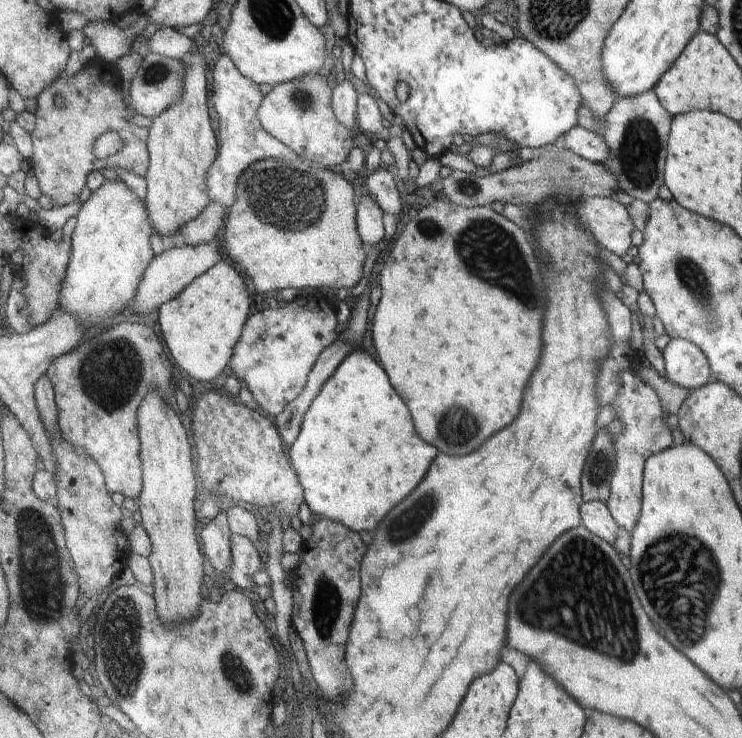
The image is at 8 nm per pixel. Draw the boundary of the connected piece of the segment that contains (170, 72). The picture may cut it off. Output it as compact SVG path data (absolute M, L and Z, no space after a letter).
M149 52L136 70L130 82L130 104L138 114L149 116L151 119L158 117L163 112L179 106L186 93L187 66L186 62Z

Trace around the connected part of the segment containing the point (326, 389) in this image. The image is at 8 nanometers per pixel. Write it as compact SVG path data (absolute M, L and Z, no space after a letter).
M359 348L349 353L333 376L323 384L319 396L314 398L303 418L299 438L289 451L291 464L303 486L304 502L313 517L331 519L360 534L363 531L373 533L378 529L383 516L387 516L397 502L403 502L423 482L440 453L419 436L413 416L399 398L389 376L365 350Z

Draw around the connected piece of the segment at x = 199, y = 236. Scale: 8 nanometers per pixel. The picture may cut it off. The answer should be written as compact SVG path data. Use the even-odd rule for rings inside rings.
M213 200L197 220L187 222L177 234L170 236L167 245L175 243L177 246L199 246L219 239L227 213L228 208L225 208L225 204Z

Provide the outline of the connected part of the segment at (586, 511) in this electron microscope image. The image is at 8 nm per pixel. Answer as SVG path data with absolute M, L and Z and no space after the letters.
M597 500L582 502L579 506L579 514L581 526L591 531L591 534L597 538L608 542L610 545L613 544L618 526L609 514L606 504Z

